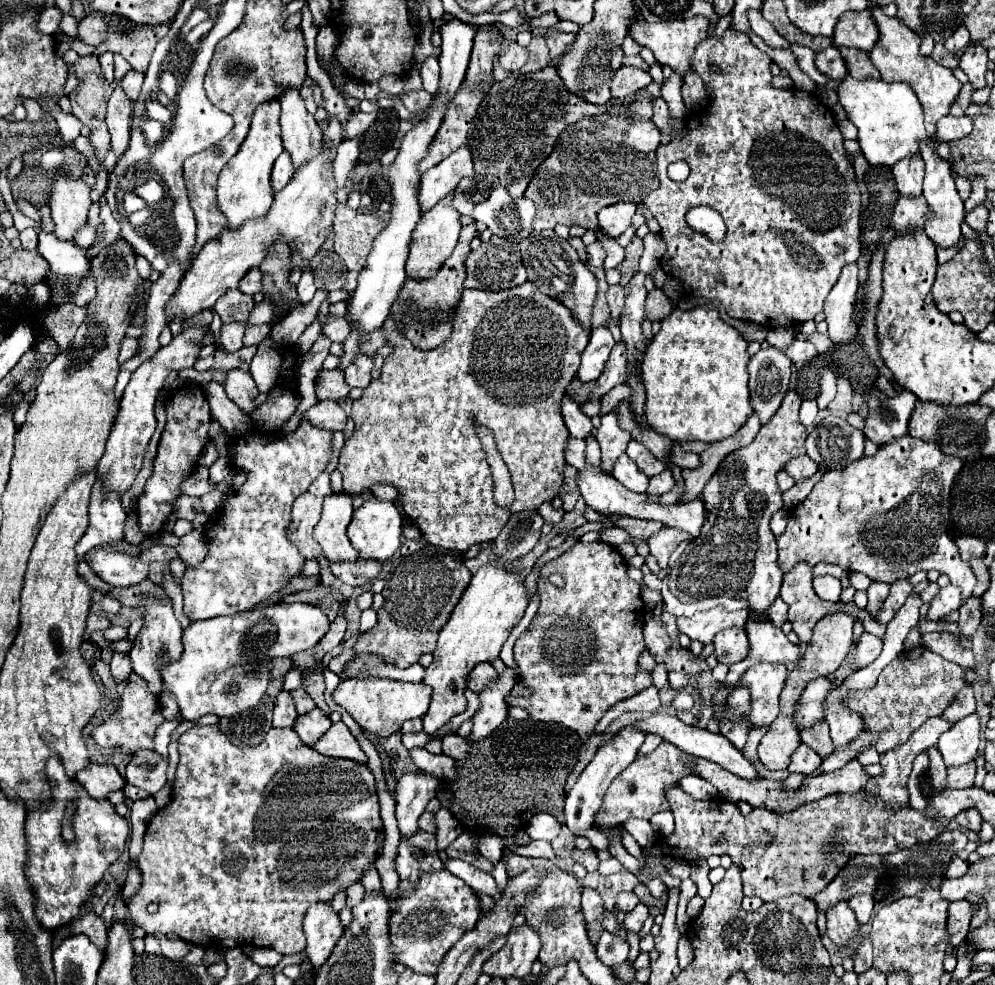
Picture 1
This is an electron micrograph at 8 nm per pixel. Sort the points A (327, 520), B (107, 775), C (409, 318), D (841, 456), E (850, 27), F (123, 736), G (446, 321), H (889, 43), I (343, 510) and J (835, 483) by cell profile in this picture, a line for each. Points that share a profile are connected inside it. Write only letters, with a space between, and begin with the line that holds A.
A I
B
C G
D
E
F
H
J

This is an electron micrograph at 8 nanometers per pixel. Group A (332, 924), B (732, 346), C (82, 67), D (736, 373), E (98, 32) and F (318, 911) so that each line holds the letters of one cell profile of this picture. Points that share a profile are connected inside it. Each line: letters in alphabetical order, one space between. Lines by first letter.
A F
B D
C
E

